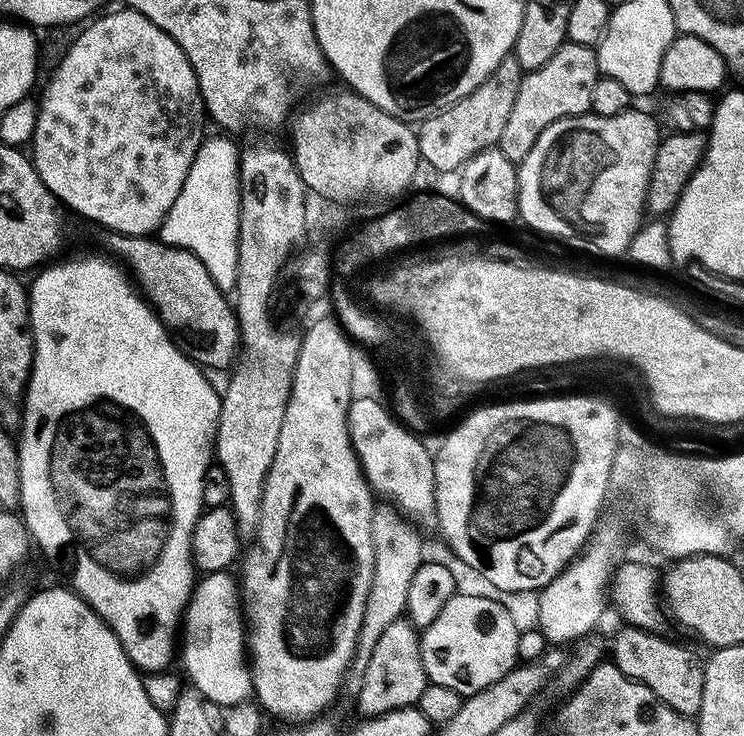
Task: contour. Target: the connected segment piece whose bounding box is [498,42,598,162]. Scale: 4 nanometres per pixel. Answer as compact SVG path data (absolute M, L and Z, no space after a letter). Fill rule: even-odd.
M571 42L562 46L554 58L542 70L529 76L521 76L506 126L502 126L502 142L499 155L513 162L527 160L534 142L554 122L571 116L587 116L594 106L594 90L598 83L596 54L591 48L583 48Z

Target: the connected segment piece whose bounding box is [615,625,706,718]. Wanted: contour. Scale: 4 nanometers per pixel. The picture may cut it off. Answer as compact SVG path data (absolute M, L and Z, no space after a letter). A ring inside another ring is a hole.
M619 627L620 641L616 644L616 660L620 671L628 675L634 682L646 686L654 698L666 702L670 710L678 714L695 718L700 715L702 706L702 686L704 685L705 661L699 660L684 646L663 644L652 636L640 634L634 627Z

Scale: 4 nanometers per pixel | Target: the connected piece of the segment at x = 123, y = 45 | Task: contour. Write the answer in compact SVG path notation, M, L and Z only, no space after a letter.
M117 6L100 16L90 18L69 36L72 37L69 38L68 45L57 54L50 72L48 68L41 77L34 94L36 98L30 106L28 133L24 135L23 143L23 147L28 148L27 162L46 191L57 196L63 204L81 212L83 216L89 216L95 224L101 224L109 232L116 232L119 236L147 236L155 233L163 225L178 190L182 190L182 182L186 182L186 174L198 150L198 142L206 131L204 99L198 90L194 70L186 62L178 46L174 46L174 42L166 38L164 31L131 6Z

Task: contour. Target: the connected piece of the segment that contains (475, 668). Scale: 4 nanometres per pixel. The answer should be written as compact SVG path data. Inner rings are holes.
M452 592L442 610L430 618L430 626L419 633L425 681L458 686L465 697L490 690L490 686L517 671L521 631L522 625L512 617L511 610L498 601L476 592Z

